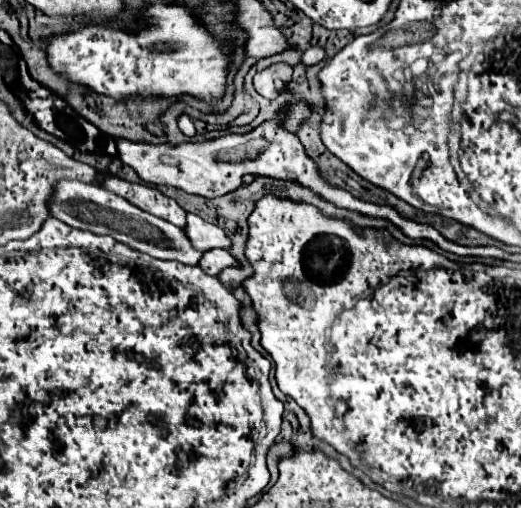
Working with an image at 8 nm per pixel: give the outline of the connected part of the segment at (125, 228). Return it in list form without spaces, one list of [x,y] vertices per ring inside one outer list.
[[[58,181],[58,185],[54,185],[52,197],[48,199],[48,209],[52,217],[56,217],[58,221],[70,227],[92,231],[96,235],[112,235],[114,239],[130,245],[132,249],[142,251],[156,259],[178,261],[182,265],[198,265],[198,261],[202,259],[202,251],[196,251],[190,245],[190,239],[180,227],[134,207],[124,197],[108,189],[102,189],[100,185],[94,183]]]

